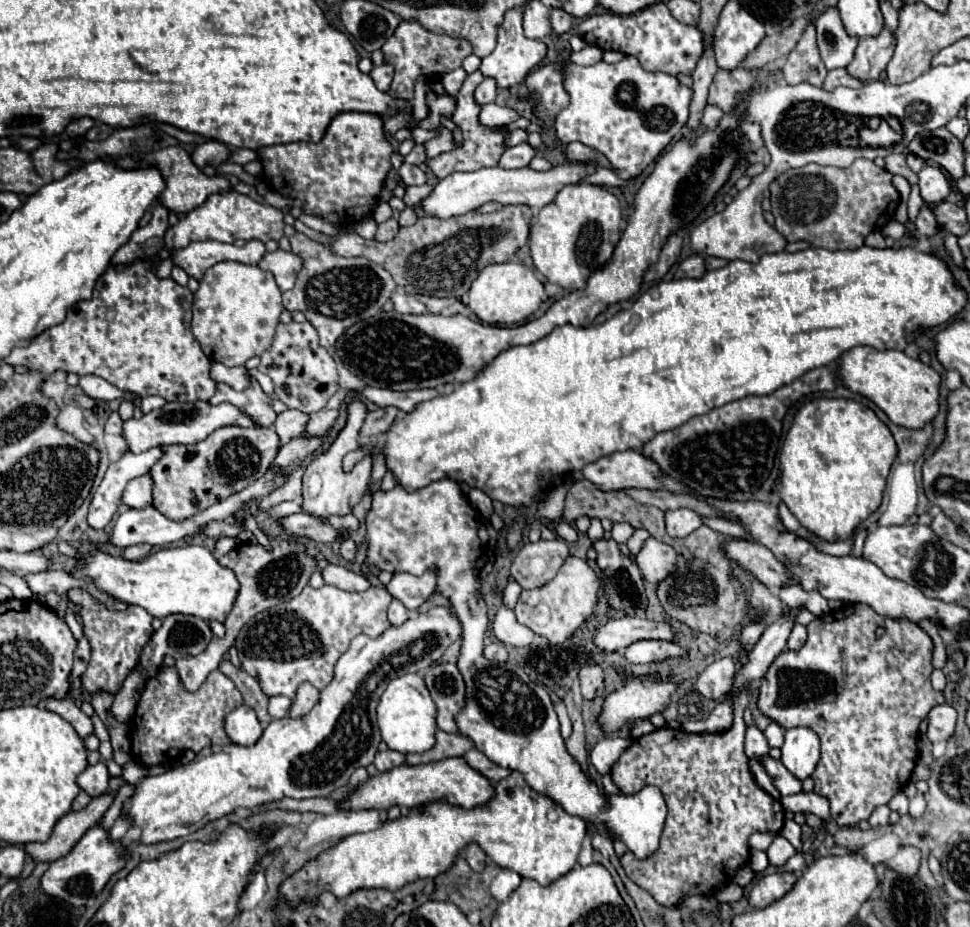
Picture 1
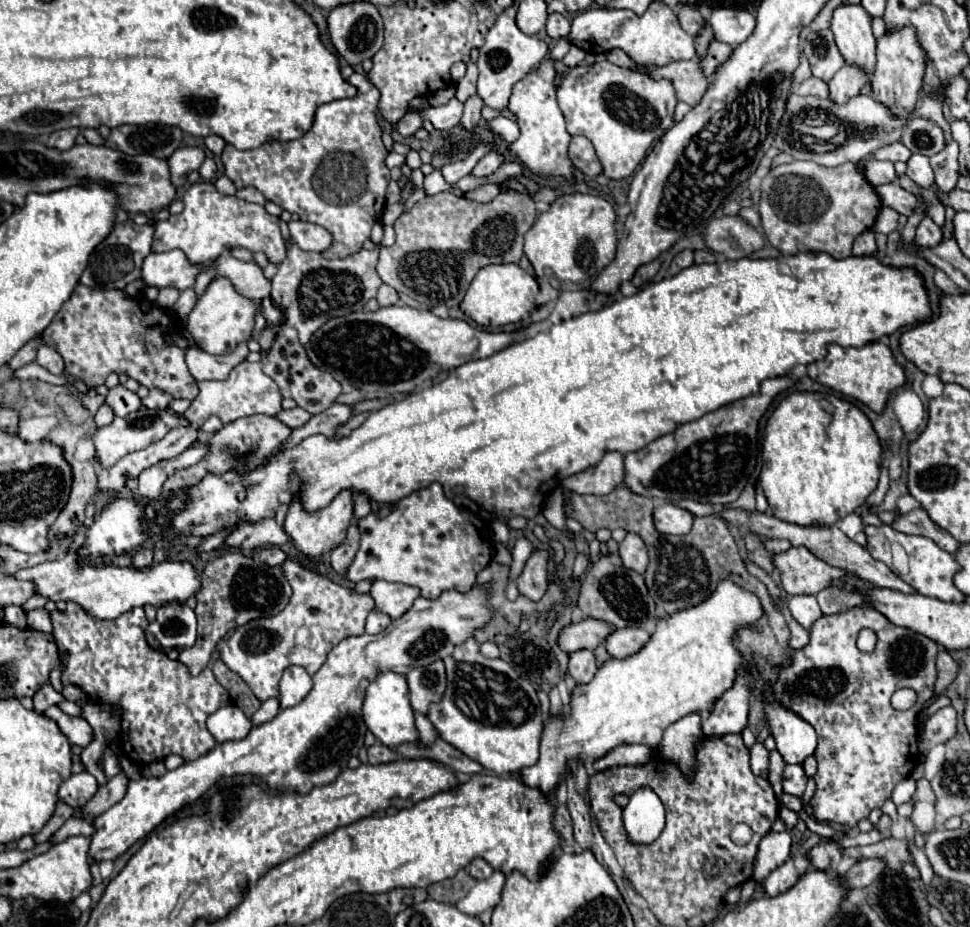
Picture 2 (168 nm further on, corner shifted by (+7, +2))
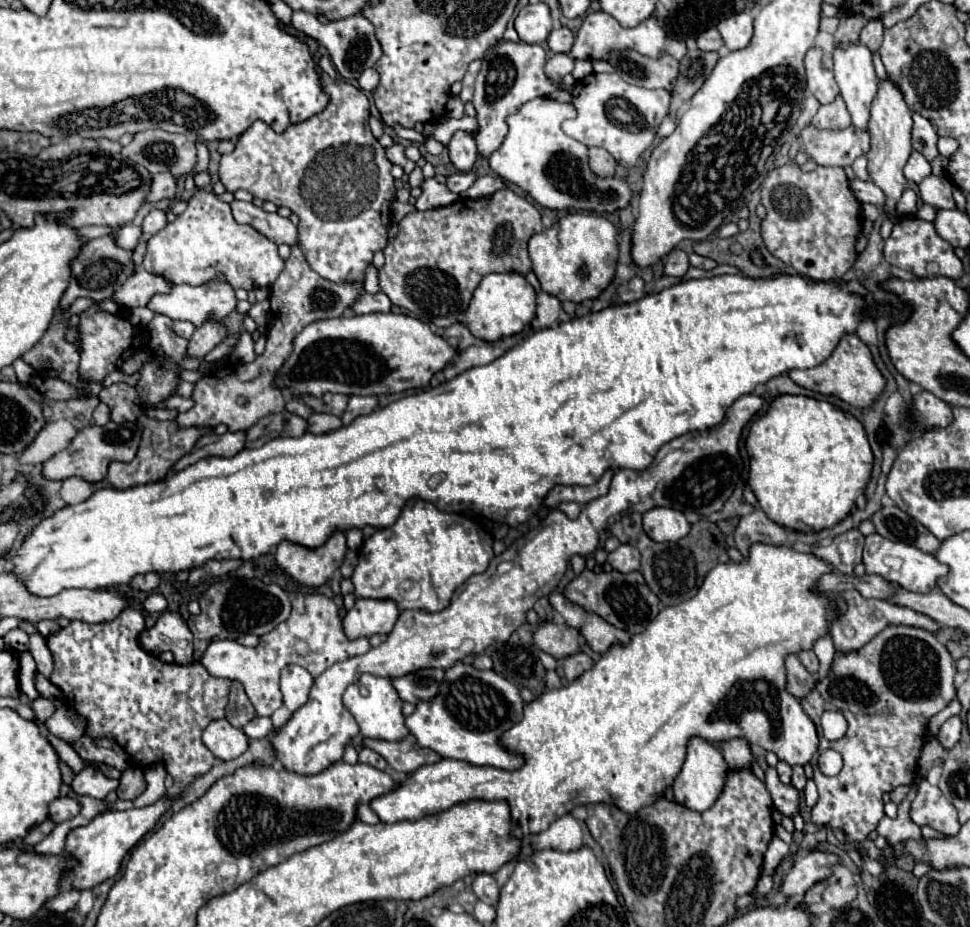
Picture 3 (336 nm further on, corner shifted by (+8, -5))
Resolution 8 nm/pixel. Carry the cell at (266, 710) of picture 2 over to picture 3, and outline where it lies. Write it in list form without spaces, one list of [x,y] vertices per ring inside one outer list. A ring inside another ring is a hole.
[[[254,717],[246,727],[244,733],[250,739],[264,739],[268,733],[272,733],[272,719],[270,717]]]

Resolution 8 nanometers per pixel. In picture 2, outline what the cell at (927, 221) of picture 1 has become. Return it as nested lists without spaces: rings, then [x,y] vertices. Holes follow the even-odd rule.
[[[925,216],[921,220],[921,224],[917,226],[917,234],[915,234],[915,242],[913,242],[913,248],[933,248],[937,244],[943,242],[943,234],[941,234],[941,228],[929,218]]]

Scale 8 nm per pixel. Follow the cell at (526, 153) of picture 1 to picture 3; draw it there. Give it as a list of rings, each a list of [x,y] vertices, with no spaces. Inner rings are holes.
[[[466,171],[466,173],[456,173],[456,175],[450,175],[448,177],[448,189],[454,191],[454,193],[464,193],[468,187],[474,185],[474,181],[478,179],[478,175],[474,171]]]

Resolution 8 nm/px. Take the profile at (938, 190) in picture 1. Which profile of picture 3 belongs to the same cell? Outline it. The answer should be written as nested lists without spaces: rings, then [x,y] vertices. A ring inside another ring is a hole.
[[[914,151],[914,153],[910,155],[906,167],[904,167],[904,177],[906,177],[910,183],[918,185],[918,183],[922,183],[922,179],[926,179],[930,173],[932,173],[932,171],[930,171],[930,163],[928,163],[922,155],[918,155],[918,153]]]

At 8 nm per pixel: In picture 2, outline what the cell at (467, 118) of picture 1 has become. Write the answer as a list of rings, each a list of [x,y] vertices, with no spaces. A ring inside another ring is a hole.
[[[469,62],[467,64],[467,74],[457,84],[457,92],[455,92],[457,100],[467,100],[467,98],[475,96],[475,92],[477,92],[477,76],[479,76],[477,66],[473,62]]]

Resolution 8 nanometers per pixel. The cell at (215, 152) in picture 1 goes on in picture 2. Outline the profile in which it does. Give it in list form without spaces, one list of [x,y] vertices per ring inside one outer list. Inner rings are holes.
[[[189,146],[179,148],[179,150],[167,160],[169,172],[171,172],[171,184],[173,184],[175,188],[183,186],[187,174],[193,172],[193,170],[197,170],[203,160],[205,160],[205,152],[203,152],[201,148],[189,148]]]

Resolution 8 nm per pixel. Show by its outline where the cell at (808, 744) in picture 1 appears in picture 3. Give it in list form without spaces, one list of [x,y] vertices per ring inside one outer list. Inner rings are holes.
[[[756,543],[750,547],[750,557],[742,563],[720,563],[716,565],[704,579],[702,587],[698,589],[698,593],[674,607],[664,607],[658,613],[658,619],[654,619],[654,623],[650,623],[650,627],[646,627],[646,631],[642,635],[634,635],[630,639],[628,647],[620,647],[614,645],[608,653],[604,653],[604,657],[590,669],[586,671],[586,675],[578,677],[574,683],[570,683],[568,687],[560,687],[560,689],[548,689],[544,691],[542,697],[534,699],[532,703],[526,705],[524,711],[524,719],[514,725],[510,731],[506,731],[500,739],[500,743],[526,757],[526,763],[522,769],[518,771],[502,771],[502,769],[494,769],[494,767],[476,767],[476,765],[466,765],[462,761],[452,761],[452,759],[442,759],[440,763],[434,765],[426,765],[420,767],[416,773],[412,773],[412,777],[408,777],[406,781],[402,781],[402,785],[398,785],[398,789],[394,789],[388,795],[376,797],[370,807],[372,811],[380,817],[380,821],[384,823],[396,823],[402,819],[420,819],[428,813],[438,813],[444,811],[456,803],[468,801],[468,799],[486,799],[486,801],[498,801],[498,799],[506,799],[510,803],[512,809],[512,819],[514,819],[514,835],[518,837],[526,837],[530,835],[530,821],[532,821],[532,833],[540,833],[544,829],[548,829],[548,825],[556,819],[562,817],[566,813],[572,811],[572,807],[576,805],[588,805],[588,803],[610,803],[614,801],[622,811],[634,813],[640,807],[644,807],[646,803],[652,803],[658,795],[664,793],[664,789],[668,785],[672,785],[674,777],[678,775],[684,757],[686,757],[686,743],[692,735],[700,735],[706,741],[726,741],[732,737],[744,737],[748,739],[750,745],[760,745],[766,751],[774,751],[778,755],[780,761],[786,761],[788,765],[806,765],[812,755],[818,751],[818,735],[816,735],[816,727],[810,721],[810,717],[804,713],[802,705],[798,699],[792,699],[792,695],[786,691],[786,669],[784,669],[784,659],[790,653],[798,653],[802,651],[802,647],[810,649],[812,643],[828,633],[828,625],[832,619],[832,611],[828,609],[828,597],[818,595],[812,591],[816,579],[820,575],[824,575],[826,571],[830,571],[830,565],[826,565],[824,561],[820,561],[818,557],[814,557],[812,553],[798,553],[790,547],[772,547],[772,545],[762,545]]]

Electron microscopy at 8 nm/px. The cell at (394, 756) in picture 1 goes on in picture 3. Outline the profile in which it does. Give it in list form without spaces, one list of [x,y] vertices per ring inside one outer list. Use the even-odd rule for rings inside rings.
[[[364,747],[364,749],[360,751],[360,763],[372,765],[372,767],[376,767],[376,769],[386,769],[386,767],[388,767],[388,763],[386,763],[376,751],[372,751],[372,749],[368,749],[368,747]]]

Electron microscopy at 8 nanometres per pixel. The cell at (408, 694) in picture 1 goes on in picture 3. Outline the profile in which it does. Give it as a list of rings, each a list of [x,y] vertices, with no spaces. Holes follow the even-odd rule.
[[[368,673],[362,675],[358,683],[350,685],[346,689],[344,703],[346,703],[348,711],[354,715],[362,737],[384,739],[384,741],[402,741],[408,735],[408,727],[404,723],[404,715],[402,715],[402,699],[398,697],[390,679],[374,677]]]

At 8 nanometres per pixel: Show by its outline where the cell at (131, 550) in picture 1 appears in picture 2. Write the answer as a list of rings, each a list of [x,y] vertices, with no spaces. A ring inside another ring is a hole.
[[[141,548],[133,554],[133,566],[135,568],[147,568],[153,564],[153,550],[151,548]]]

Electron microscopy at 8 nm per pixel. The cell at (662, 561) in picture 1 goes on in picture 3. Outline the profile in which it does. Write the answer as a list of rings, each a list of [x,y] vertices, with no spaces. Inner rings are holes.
[[[620,545],[616,551],[608,553],[608,563],[622,573],[640,569],[640,551],[634,545]]]

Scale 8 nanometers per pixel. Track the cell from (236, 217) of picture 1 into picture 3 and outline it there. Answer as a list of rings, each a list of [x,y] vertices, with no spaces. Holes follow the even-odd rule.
[[[198,189],[188,199],[186,211],[148,241],[144,269],[164,275],[172,283],[188,285],[206,283],[220,271],[230,279],[234,289],[244,287],[250,291],[272,285],[284,269],[284,261],[278,255],[278,247],[268,237],[232,217],[228,203],[220,201],[210,189]]]

